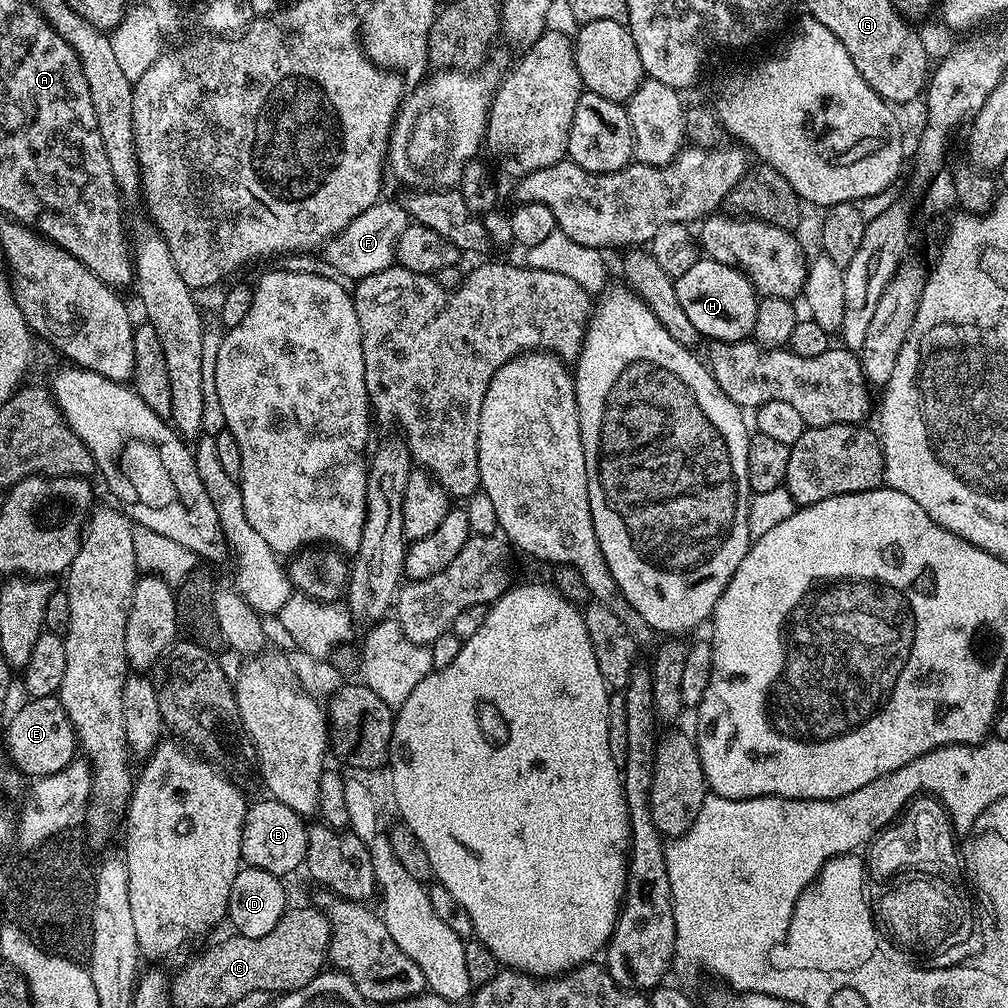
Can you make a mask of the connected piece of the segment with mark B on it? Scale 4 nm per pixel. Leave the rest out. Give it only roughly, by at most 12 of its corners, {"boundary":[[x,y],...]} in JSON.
{"boundary":[[273,798],[249,807],[241,861],[281,878],[303,865],[305,817]]}

